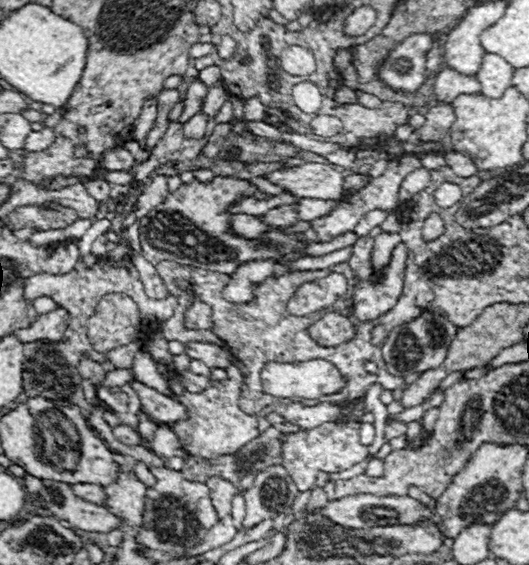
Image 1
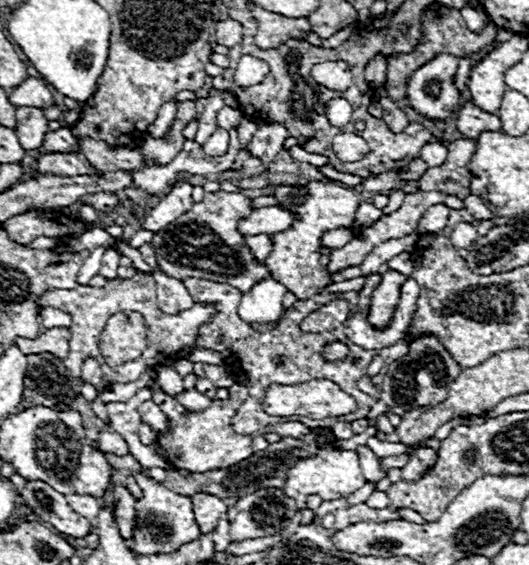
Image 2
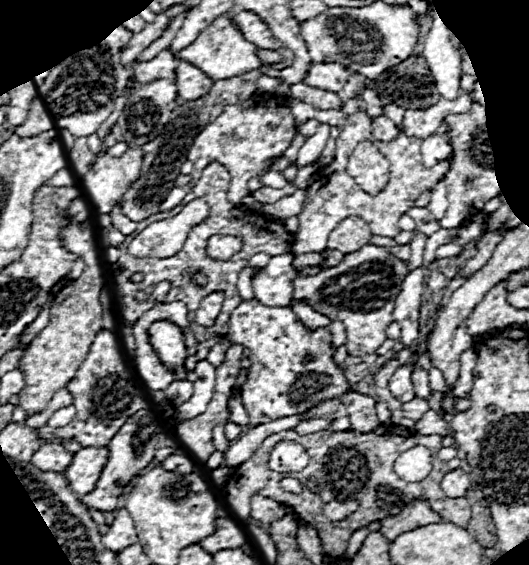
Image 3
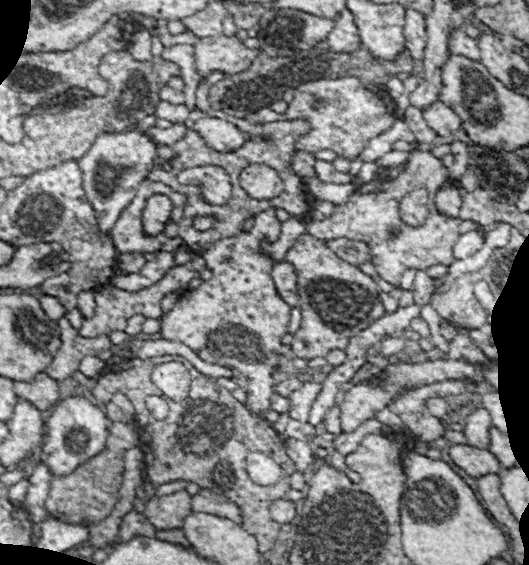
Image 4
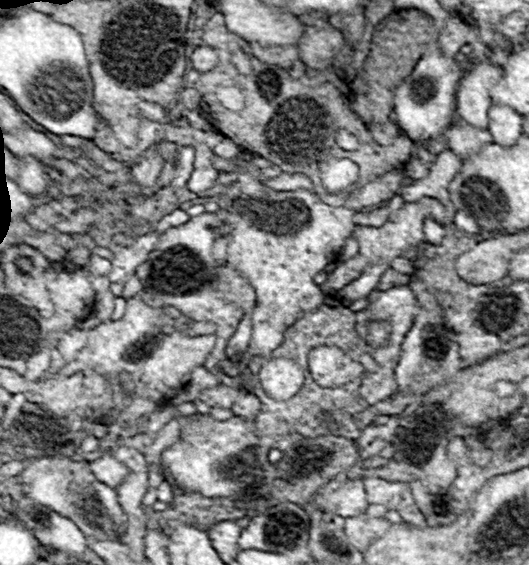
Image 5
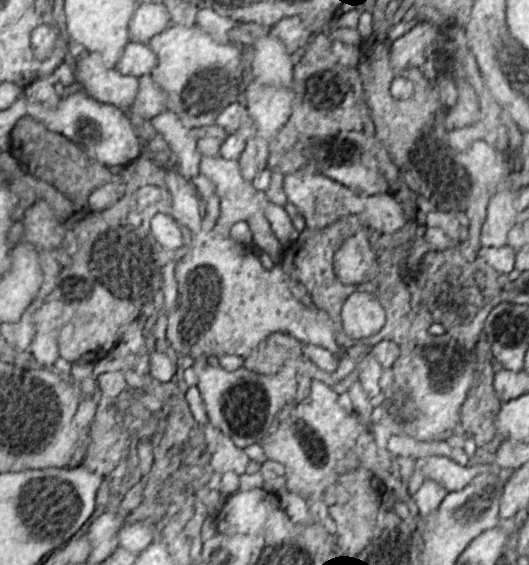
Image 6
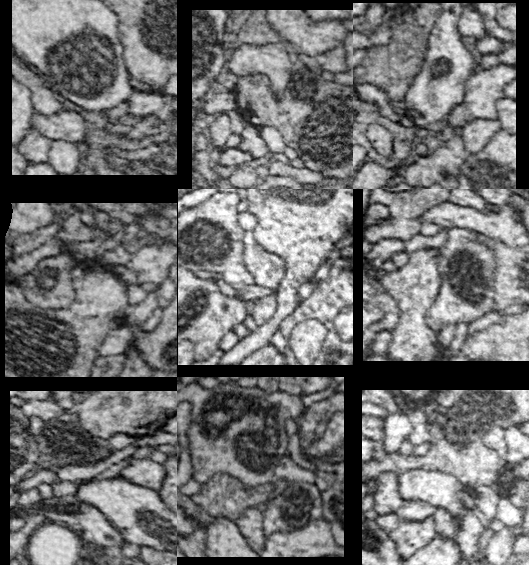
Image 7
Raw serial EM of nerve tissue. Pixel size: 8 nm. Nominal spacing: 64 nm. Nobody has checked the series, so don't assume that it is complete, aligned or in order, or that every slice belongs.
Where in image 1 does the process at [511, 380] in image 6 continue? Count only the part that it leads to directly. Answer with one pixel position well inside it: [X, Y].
[221, 492]

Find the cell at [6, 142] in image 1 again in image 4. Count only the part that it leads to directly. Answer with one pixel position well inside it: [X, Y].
[476, 429]

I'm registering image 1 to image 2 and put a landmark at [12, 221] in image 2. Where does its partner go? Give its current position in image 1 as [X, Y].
[9, 211]

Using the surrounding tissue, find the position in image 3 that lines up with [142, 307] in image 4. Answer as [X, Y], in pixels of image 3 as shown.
[216, 417]

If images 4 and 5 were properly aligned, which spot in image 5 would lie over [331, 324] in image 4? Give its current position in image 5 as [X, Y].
[188, 250]

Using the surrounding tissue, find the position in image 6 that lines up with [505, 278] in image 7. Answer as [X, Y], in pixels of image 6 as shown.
[329, 119]

